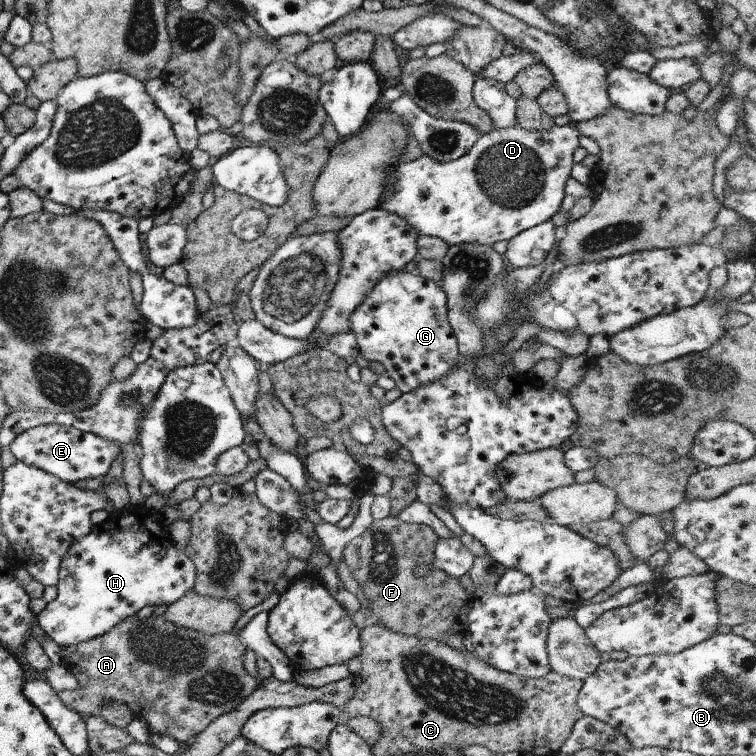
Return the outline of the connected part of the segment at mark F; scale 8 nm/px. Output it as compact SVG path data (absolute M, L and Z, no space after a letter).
M394 477L391 490L388 494L390 513L383 519L373 519L370 526L363 530L357 542L357 568L350 570L353 580L359 585L361 594L367 599L365 618L368 623L374 623L387 631L411 636L417 639L432 639L445 644L446 637L453 634L465 634L467 629L467 614L472 606L476 594L465 591L458 580L444 574L439 569L432 568L430 572L420 578L415 578L412 573L414 565L432 565L434 549L438 537L429 526L421 524L406 524L395 517L399 511L408 507L416 500L416 480L414 477Z

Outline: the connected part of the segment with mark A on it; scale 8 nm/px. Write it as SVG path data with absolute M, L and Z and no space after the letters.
M132 615L115 624L113 628L105 632L102 636L97 636L90 640L70 645L69 647L59 647L59 654L61 656L60 665L75 678L79 688L61 691L58 694L58 698L66 708L72 709L84 716L98 714L100 707L110 701L125 704L125 707L130 711L133 718L143 721L147 725L149 734L170 737L177 743L187 742L189 738L196 738L215 718L236 708L258 686L257 679L249 676L243 668L245 651L246 649L241 645L241 642L232 633L205 635L192 629L177 627L165 621L162 616L151 615L144 620L139 620L136 615Z

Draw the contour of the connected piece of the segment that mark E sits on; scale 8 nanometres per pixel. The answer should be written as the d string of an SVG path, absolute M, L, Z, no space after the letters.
M57 424L38 425L28 429L13 439L7 450L16 461L51 474L65 483L106 476L111 464L122 459L119 443Z

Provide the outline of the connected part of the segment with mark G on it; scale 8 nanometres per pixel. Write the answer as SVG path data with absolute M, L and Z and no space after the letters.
M402 269L390 271L374 282L368 293L348 315L348 333L355 340L356 350L385 376L395 383L401 393L407 393L421 384L445 378L457 366L458 346L455 335L446 319L445 294L431 280Z

